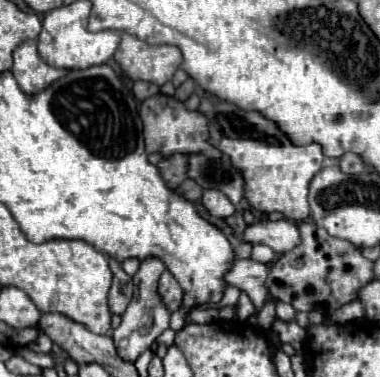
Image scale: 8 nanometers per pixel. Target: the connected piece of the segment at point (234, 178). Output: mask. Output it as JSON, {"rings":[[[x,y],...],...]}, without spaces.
{"rings":[[[193,153],[187,159],[187,177],[193,179],[201,189],[219,189],[233,203],[243,199],[243,177],[231,165],[229,157],[207,159],[201,153]]]}

